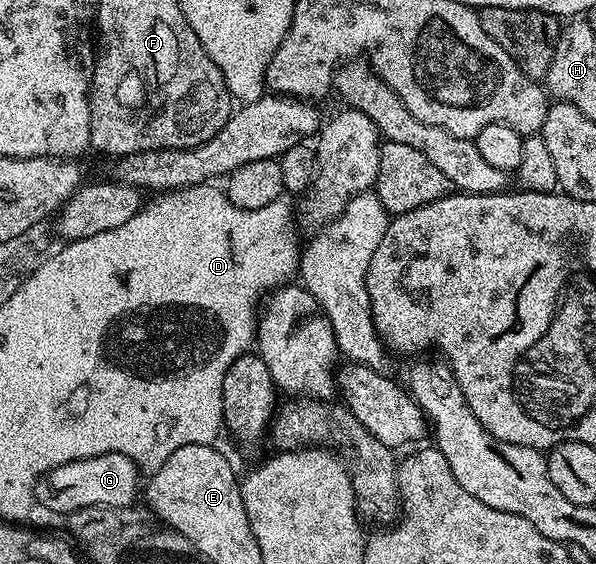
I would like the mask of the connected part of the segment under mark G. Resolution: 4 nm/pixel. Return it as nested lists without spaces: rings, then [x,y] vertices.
[[[105,453],[97,457],[89,457],[81,461],[69,461],[65,465],[57,465],[48,475],[40,477],[39,482],[35,484],[35,498],[38,506],[44,507],[47,511],[52,511],[55,515],[66,517],[74,513],[77,509],[86,507],[110,507],[112,509],[124,509],[135,498],[141,495],[141,479],[139,483],[141,469],[136,463],[117,453]]]

